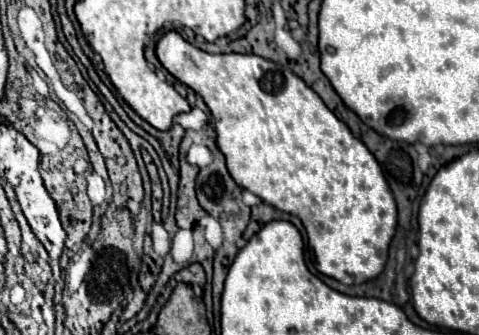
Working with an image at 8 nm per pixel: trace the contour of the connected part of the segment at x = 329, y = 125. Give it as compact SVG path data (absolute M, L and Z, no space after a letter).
M168 31L166 35L162 35L162 39L156 45L156 57L178 81L182 81L184 85L194 89L204 99L204 103L208 105L208 109L212 113L214 129L216 129L216 145L222 151L222 155L226 157L228 173L232 175L236 185L242 187L242 189L248 189L250 193L260 197L266 205L272 205L272 207L276 207L280 211L286 211L286 213L292 213L292 215L300 217L300 221L302 221L302 225L306 229L306 235L308 235L308 245L312 247L312 251L316 255L316 269L322 275L332 277L332 279L336 279L340 283L352 285L352 283L362 283L366 279L372 279L384 269L384 263L386 263L386 257L388 257L388 247L390 247L392 235L396 231L396 201L394 201L390 189L386 189L386 179L382 177L382 169L380 169L378 161L374 161L374 155L366 149L366 145L362 145L350 133L350 129L330 109L326 109L322 99L298 75L294 75L288 67L276 65L276 63L272 63L268 59L262 59L258 55L240 55L240 53L212 55L212 53L200 51L194 45L190 45L188 41L184 41L176 31Z

